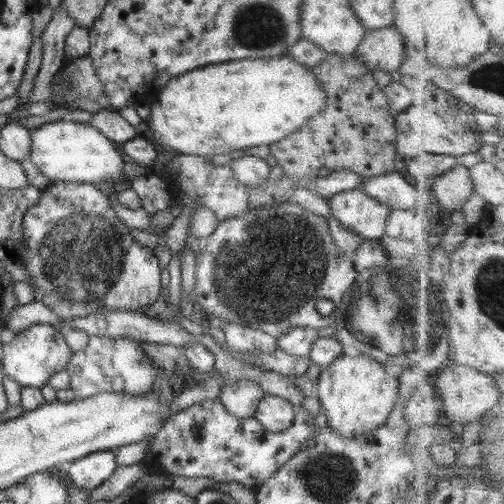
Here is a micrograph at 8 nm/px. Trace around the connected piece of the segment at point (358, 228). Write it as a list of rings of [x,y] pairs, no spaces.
[[[360,187],[334,194],[326,202],[330,216],[347,232],[362,240],[383,238],[390,209],[367,196]]]

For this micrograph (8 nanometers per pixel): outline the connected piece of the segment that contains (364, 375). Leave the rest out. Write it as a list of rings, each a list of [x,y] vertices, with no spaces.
[[[361,355],[339,356],[321,369],[317,379],[317,400],[325,415],[326,426],[343,438],[354,438],[381,426],[388,417],[397,393],[395,375],[385,371],[383,364],[369,361]]]

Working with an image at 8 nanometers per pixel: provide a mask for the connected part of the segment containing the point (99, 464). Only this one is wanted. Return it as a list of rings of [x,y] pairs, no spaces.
[[[102,450],[71,461],[64,466],[64,473],[73,486],[89,492],[105,482],[115,467],[114,450]]]

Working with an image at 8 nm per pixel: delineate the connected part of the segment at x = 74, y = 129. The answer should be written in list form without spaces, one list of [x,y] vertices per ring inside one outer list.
[[[60,119],[41,124],[29,133],[28,159],[50,181],[91,183],[123,178],[123,161],[115,142],[105,138],[87,123]]]

